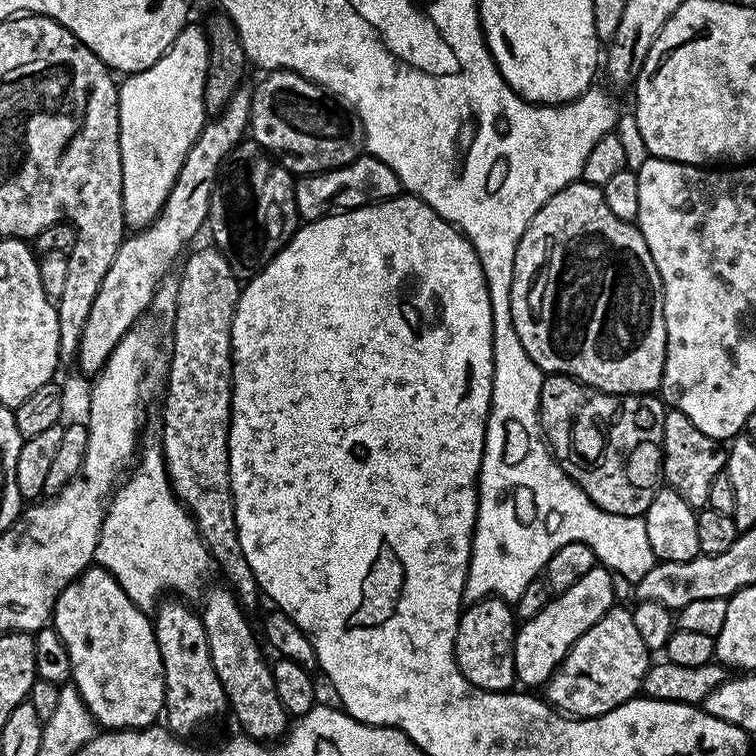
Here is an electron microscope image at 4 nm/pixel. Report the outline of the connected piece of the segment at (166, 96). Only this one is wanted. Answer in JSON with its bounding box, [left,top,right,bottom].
[119,22,208,229]

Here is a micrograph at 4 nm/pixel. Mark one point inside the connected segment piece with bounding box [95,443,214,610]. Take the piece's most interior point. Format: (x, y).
(148, 543)

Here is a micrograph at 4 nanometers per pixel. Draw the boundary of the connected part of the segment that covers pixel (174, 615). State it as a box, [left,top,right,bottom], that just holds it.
[154,599,229,738]

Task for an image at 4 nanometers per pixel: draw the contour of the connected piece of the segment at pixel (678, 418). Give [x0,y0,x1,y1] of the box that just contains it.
[662,410,726,510]

